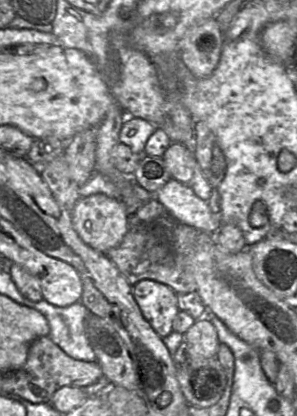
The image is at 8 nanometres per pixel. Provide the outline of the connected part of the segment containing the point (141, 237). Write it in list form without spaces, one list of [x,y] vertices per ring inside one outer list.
[[[155,198],[146,201],[138,211],[129,216],[129,228],[121,243],[110,249],[106,255],[113,261],[130,285],[143,279],[150,279],[170,287],[176,294],[196,291],[196,284],[189,272],[189,260],[196,250],[199,233],[206,233],[193,226],[175,220]]]

